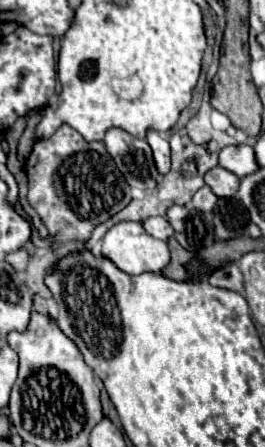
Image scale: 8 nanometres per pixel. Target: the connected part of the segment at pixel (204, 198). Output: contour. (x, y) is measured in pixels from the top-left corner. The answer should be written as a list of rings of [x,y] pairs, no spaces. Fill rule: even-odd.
[[[202,187],[194,193],[192,197],[192,205],[198,209],[198,211],[204,211],[204,213],[210,213],[216,205],[216,195],[210,191],[210,187]]]

